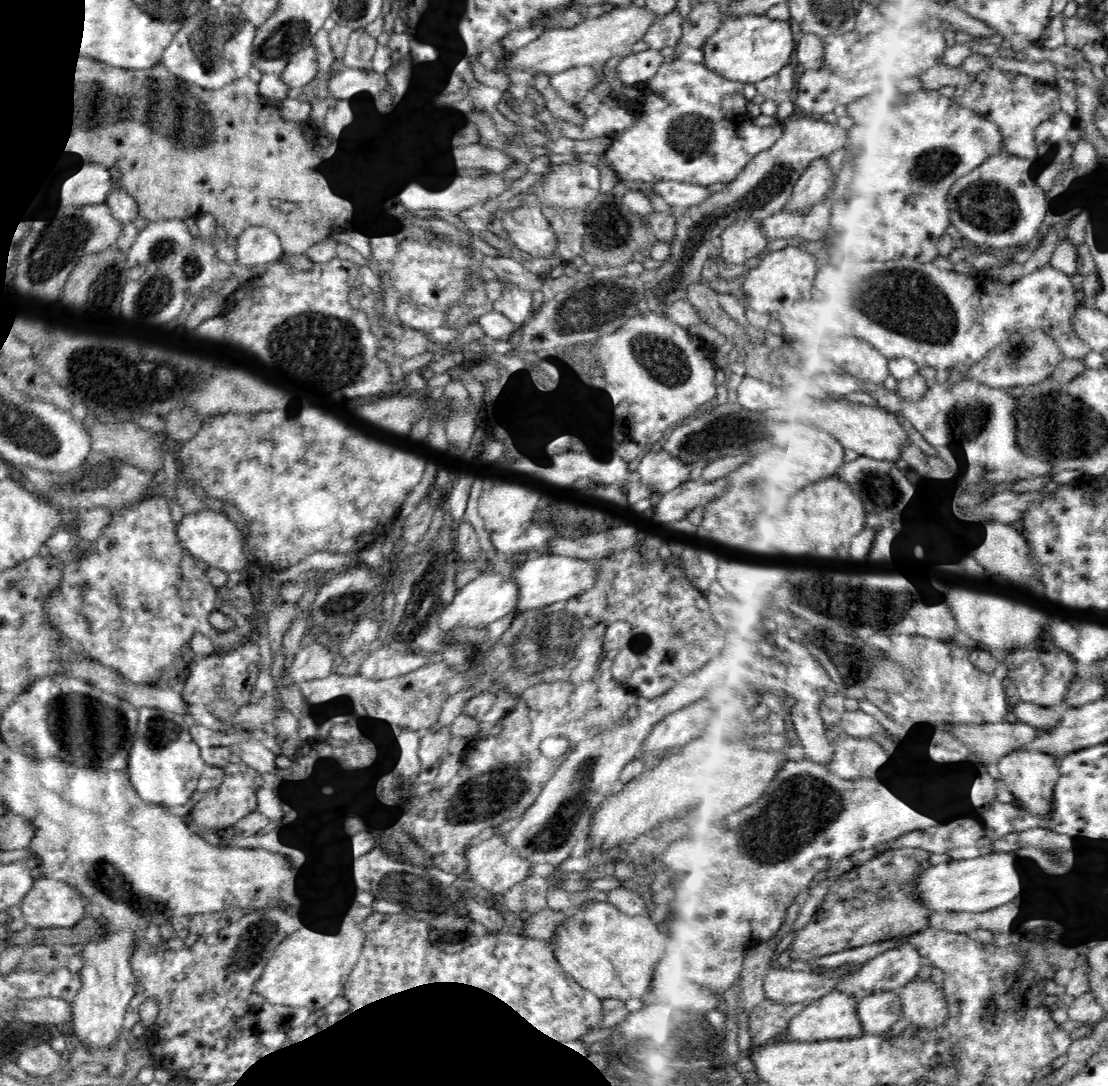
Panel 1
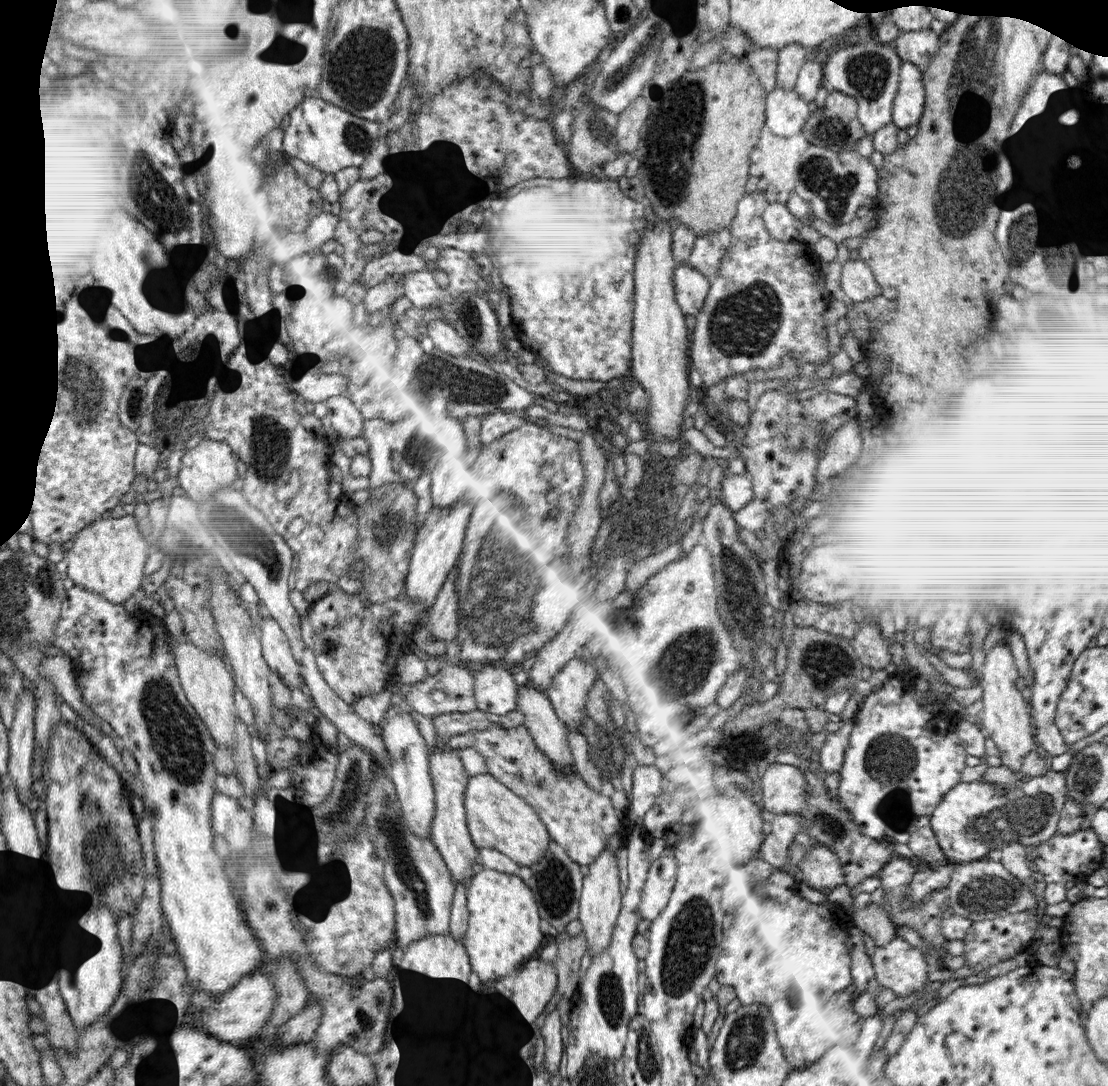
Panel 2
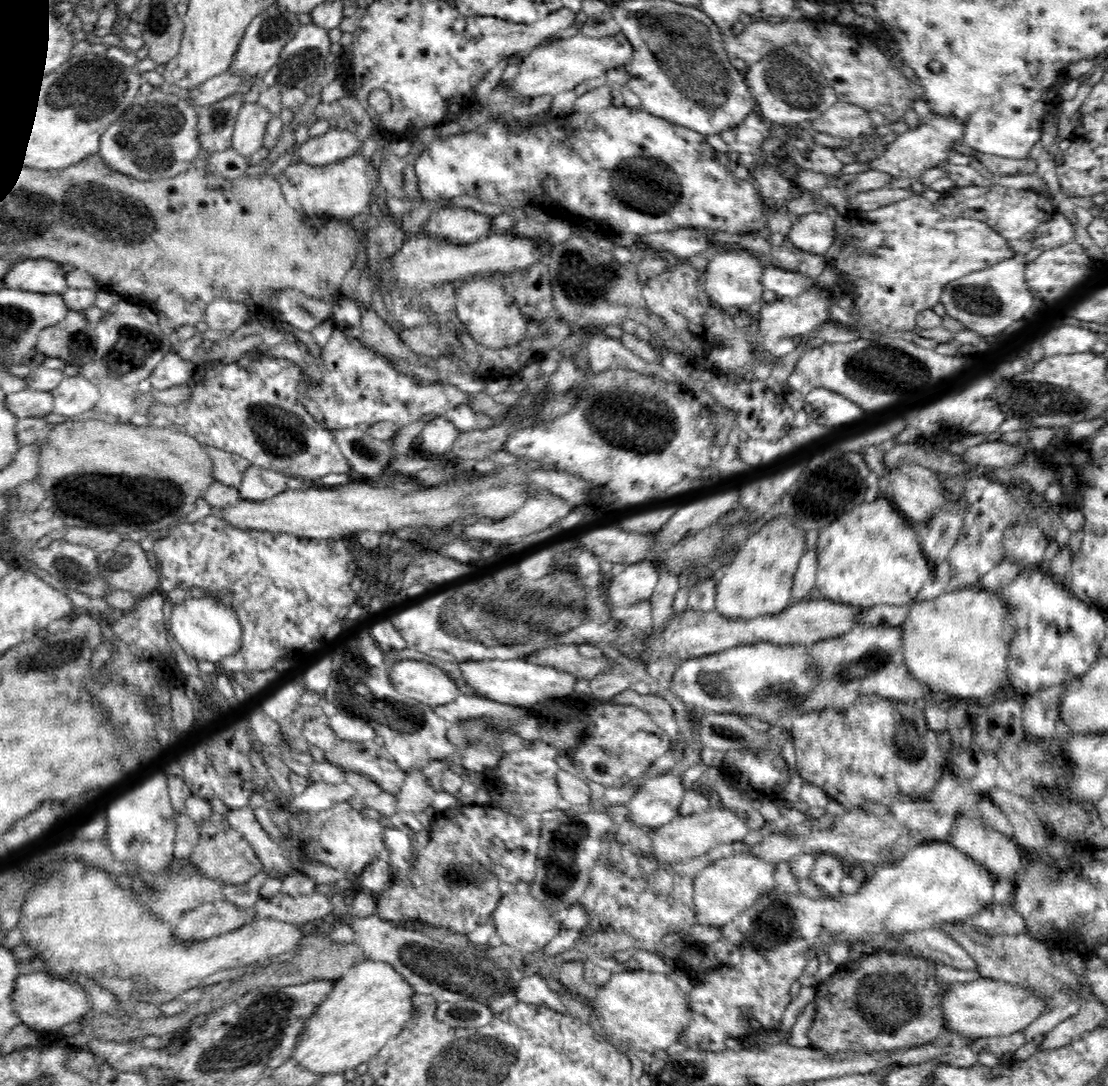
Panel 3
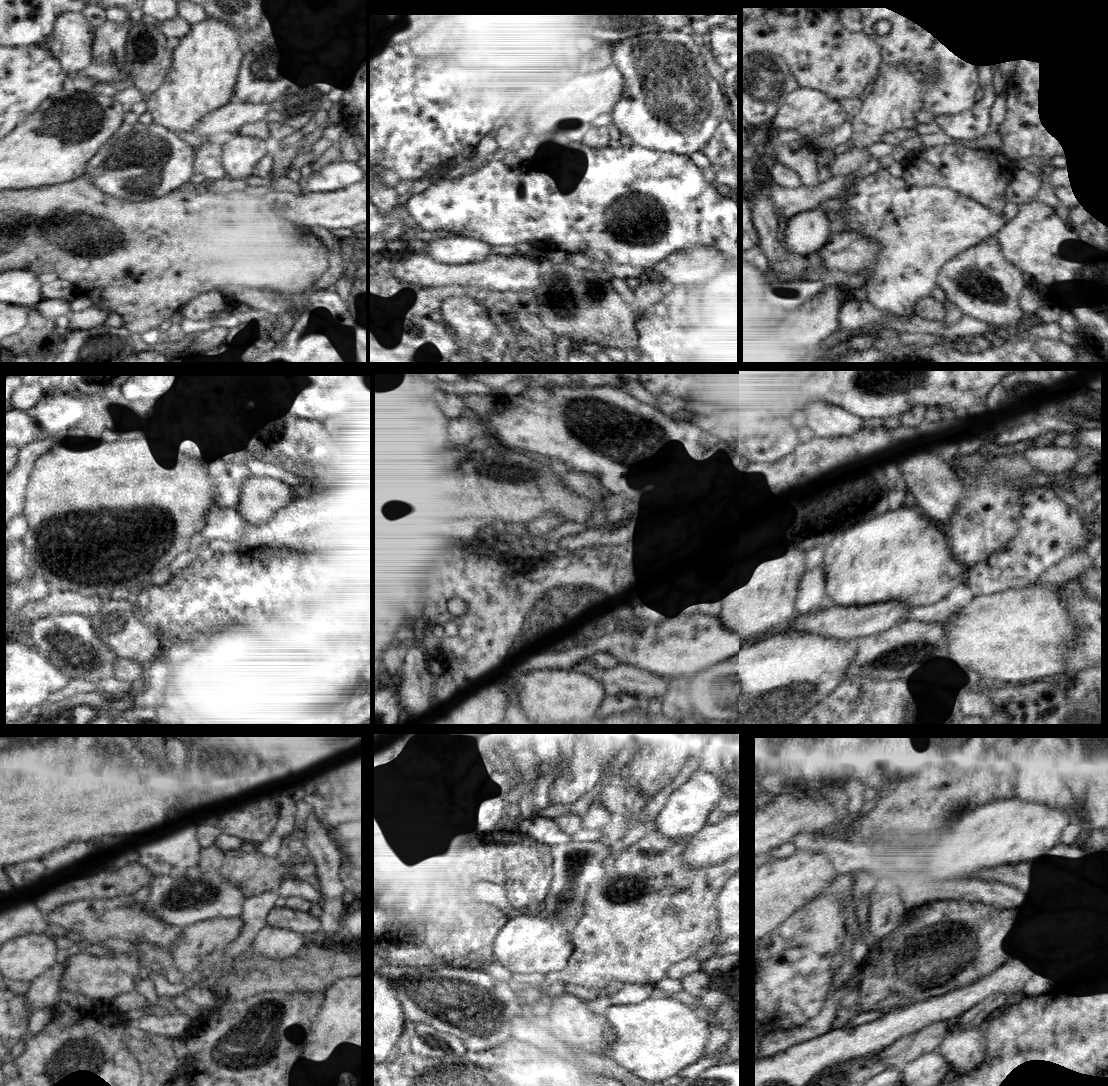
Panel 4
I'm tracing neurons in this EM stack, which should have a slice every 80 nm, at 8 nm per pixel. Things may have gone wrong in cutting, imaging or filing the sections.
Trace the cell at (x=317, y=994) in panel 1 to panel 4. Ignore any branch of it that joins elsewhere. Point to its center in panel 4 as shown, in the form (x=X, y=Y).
(x=355, y=1017)

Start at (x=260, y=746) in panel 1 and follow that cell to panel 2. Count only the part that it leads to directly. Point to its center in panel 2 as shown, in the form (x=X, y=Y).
(x=322, y=229)

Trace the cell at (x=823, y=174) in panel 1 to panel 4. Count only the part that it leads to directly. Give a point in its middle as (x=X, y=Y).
(x=808, y=232)

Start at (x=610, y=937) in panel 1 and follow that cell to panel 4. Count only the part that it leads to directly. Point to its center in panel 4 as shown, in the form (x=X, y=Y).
(x=655, y=1040)

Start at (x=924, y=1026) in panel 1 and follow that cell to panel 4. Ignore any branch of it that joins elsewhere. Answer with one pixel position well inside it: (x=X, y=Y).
(x=966, y=1048)

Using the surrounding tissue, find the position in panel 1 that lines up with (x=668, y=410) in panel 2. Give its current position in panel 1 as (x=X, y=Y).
(x=436, y=409)

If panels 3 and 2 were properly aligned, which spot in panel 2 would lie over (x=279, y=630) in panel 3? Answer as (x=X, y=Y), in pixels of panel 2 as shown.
(x=536, y=303)

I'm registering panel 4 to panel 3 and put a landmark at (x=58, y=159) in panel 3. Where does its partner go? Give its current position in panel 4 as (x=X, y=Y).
(x=34, y=185)

